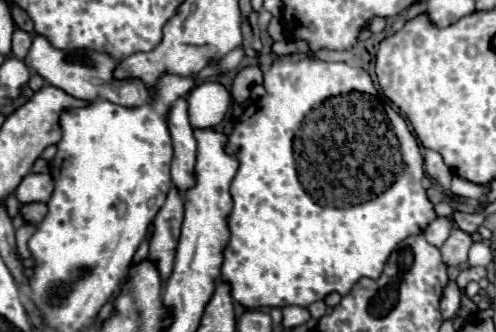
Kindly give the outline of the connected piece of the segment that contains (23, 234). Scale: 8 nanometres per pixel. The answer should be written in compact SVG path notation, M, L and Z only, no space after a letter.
M24 223L18 231L16 231L16 243L18 243L18 253L22 259L30 259L32 253L28 251L28 239L36 233L36 225L32 223Z

